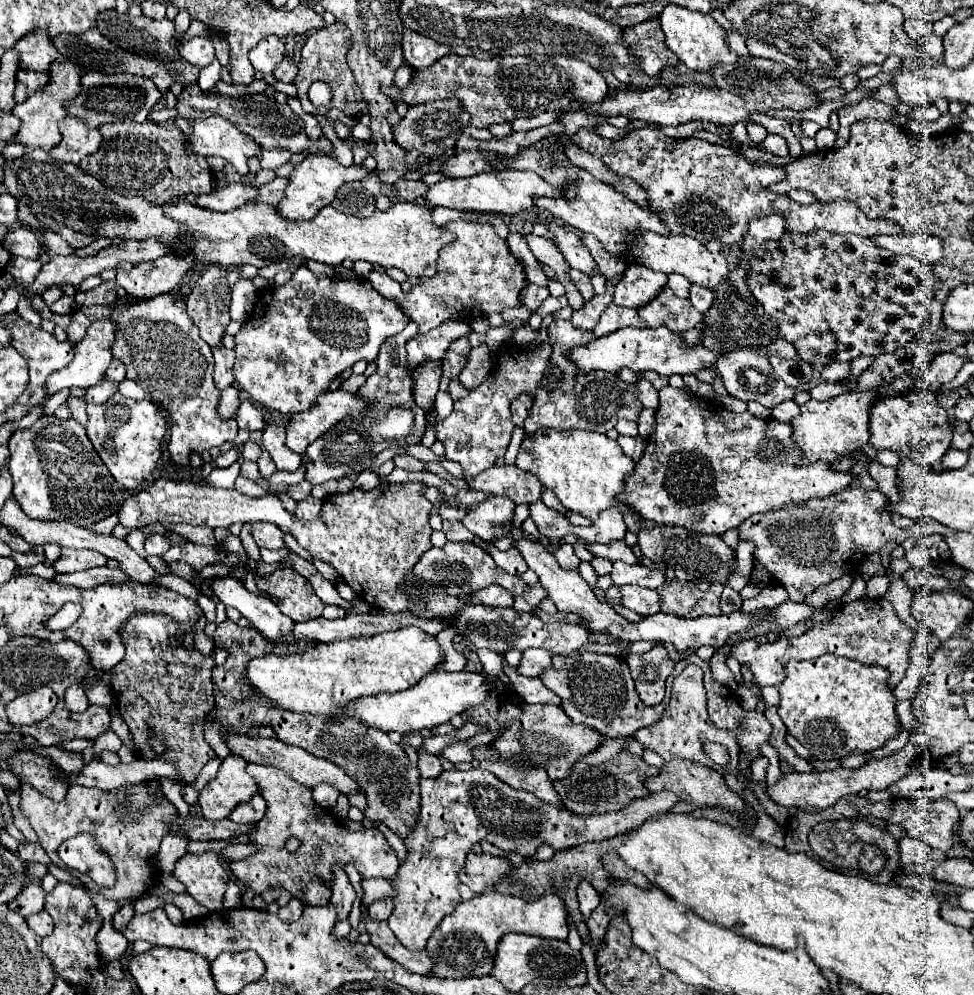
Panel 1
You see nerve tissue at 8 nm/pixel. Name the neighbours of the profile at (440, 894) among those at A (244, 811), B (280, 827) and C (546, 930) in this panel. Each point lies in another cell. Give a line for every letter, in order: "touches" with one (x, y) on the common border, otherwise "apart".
A: apart
B: touches (396, 873)
C: touches (439, 923)

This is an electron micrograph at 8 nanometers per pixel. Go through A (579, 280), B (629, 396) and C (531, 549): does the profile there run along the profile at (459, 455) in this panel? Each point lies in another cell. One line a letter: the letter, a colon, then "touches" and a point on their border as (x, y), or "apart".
A: apart
B: touches (552, 365)
C: apart

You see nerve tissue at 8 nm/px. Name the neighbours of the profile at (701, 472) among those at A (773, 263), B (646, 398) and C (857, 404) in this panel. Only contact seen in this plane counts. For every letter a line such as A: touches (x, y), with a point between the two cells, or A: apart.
A: apart
B: touches (658, 400)
C: touches (793, 442)

